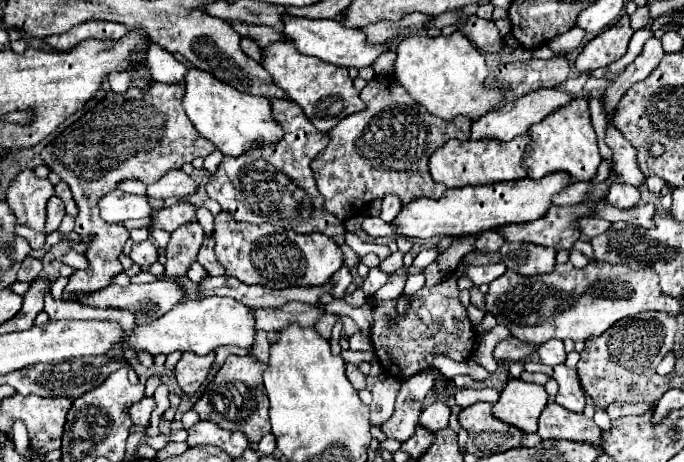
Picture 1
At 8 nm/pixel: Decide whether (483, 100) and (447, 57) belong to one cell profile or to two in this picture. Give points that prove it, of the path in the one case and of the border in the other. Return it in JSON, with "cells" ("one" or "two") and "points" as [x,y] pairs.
{"cells":"one","points":[[463,79]]}

